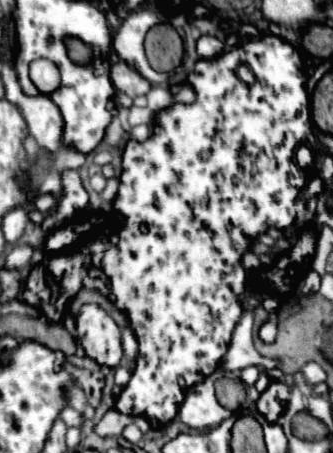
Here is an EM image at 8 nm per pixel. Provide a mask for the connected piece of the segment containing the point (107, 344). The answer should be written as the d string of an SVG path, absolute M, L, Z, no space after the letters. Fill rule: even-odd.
M83 305L76 317L77 337L85 353L99 365L117 367L123 357L121 333L111 315L99 305Z

